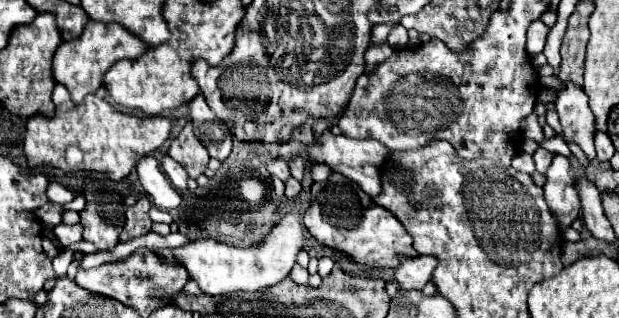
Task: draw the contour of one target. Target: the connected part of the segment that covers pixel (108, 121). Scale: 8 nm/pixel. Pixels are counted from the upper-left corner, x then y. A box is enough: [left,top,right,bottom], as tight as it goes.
[23,85,171,181]

